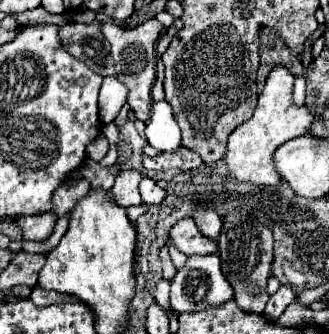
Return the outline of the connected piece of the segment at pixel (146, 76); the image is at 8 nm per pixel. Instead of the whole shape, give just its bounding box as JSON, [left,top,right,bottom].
[102,19,164,123]

